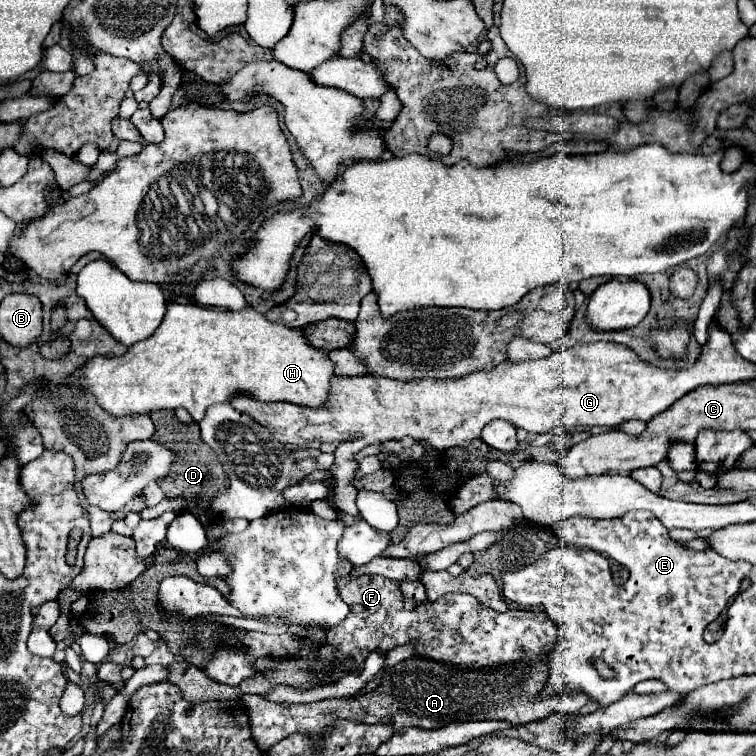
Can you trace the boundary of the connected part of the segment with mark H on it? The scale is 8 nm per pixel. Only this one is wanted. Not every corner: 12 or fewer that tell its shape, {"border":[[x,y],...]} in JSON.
{"border":[[169,302],[65,388],[113,416],[237,392],[317,408],[333,364],[253,308]]}

